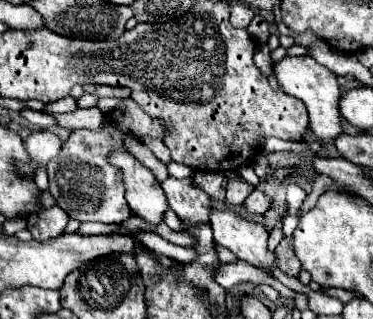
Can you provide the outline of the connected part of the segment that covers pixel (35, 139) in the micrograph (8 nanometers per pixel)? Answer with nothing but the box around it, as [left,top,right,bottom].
[18,132,62,176]

